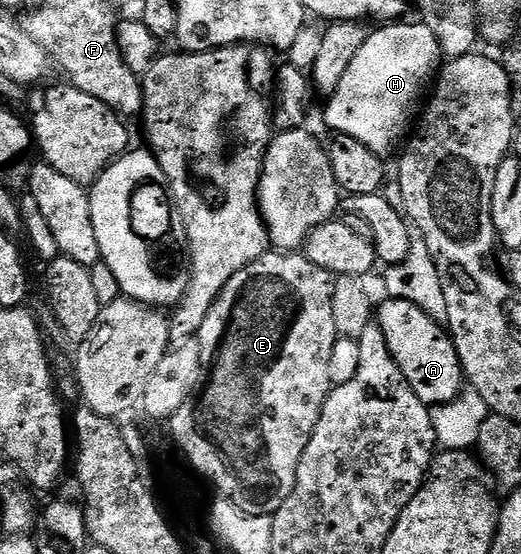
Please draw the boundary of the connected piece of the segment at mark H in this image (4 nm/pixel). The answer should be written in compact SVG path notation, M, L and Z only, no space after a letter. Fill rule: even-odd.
M406 23L383 24L381 27L375 28L378 29L375 33L373 30L367 36L364 47L360 47L356 59L352 59L348 72L344 74L344 79L340 79L340 87L336 87L334 96L325 102L326 121L331 125L334 133L352 135L352 139L360 139L360 143L364 143L364 147L368 147L379 155L387 155L386 153L392 152L394 148L396 148L395 150L399 148L400 142L407 136L406 128L409 127L410 120L412 120L411 125L415 120L416 110L423 100L422 92L425 89L427 92L431 88L444 61L440 43L436 43L436 35L432 35L432 31L428 31L426 25L421 23L402 24Z

